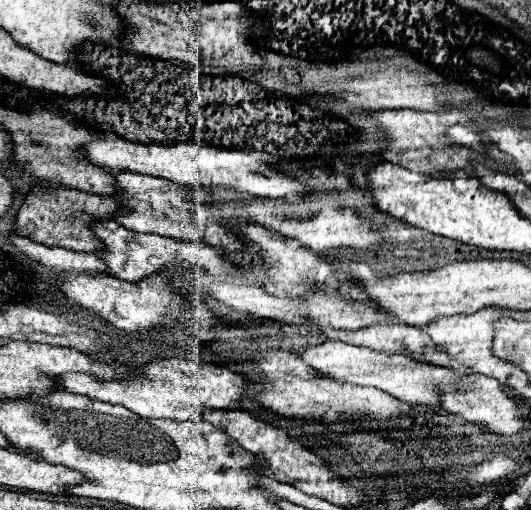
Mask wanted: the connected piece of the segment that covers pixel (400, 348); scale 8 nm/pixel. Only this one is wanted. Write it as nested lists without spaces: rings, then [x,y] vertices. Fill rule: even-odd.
[[[374,324],[356,332],[348,332],[348,342],[358,346],[370,346],[374,350],[384,350],[388,354],[404,354],[406,346],[416,354],[424,344],[432,340],[420,330],[406,324]]]

